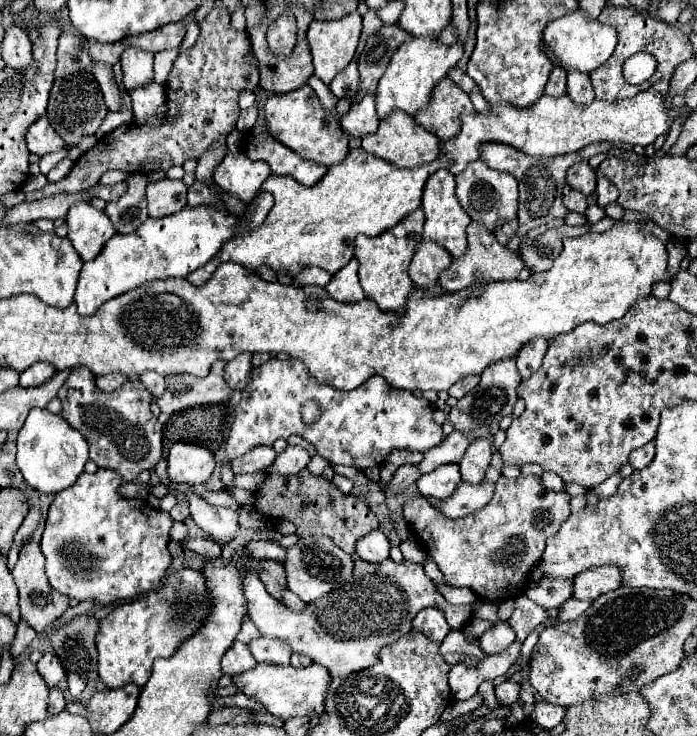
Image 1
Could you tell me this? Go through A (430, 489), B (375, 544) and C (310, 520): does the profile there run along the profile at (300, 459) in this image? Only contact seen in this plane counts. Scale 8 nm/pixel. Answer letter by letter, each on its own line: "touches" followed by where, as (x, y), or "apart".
A: apart
B: apart
C: touches (286, 474)

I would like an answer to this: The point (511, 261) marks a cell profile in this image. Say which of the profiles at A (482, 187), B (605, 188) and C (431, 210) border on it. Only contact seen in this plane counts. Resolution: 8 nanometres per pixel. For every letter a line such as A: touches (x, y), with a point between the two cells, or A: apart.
A: touches (482, 224)
B: apart
C: touches (466, 241)

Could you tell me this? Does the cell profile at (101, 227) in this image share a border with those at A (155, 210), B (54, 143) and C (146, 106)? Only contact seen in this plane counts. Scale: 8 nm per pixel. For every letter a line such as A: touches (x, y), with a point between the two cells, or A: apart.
A: apart
B: apart
C: apart

